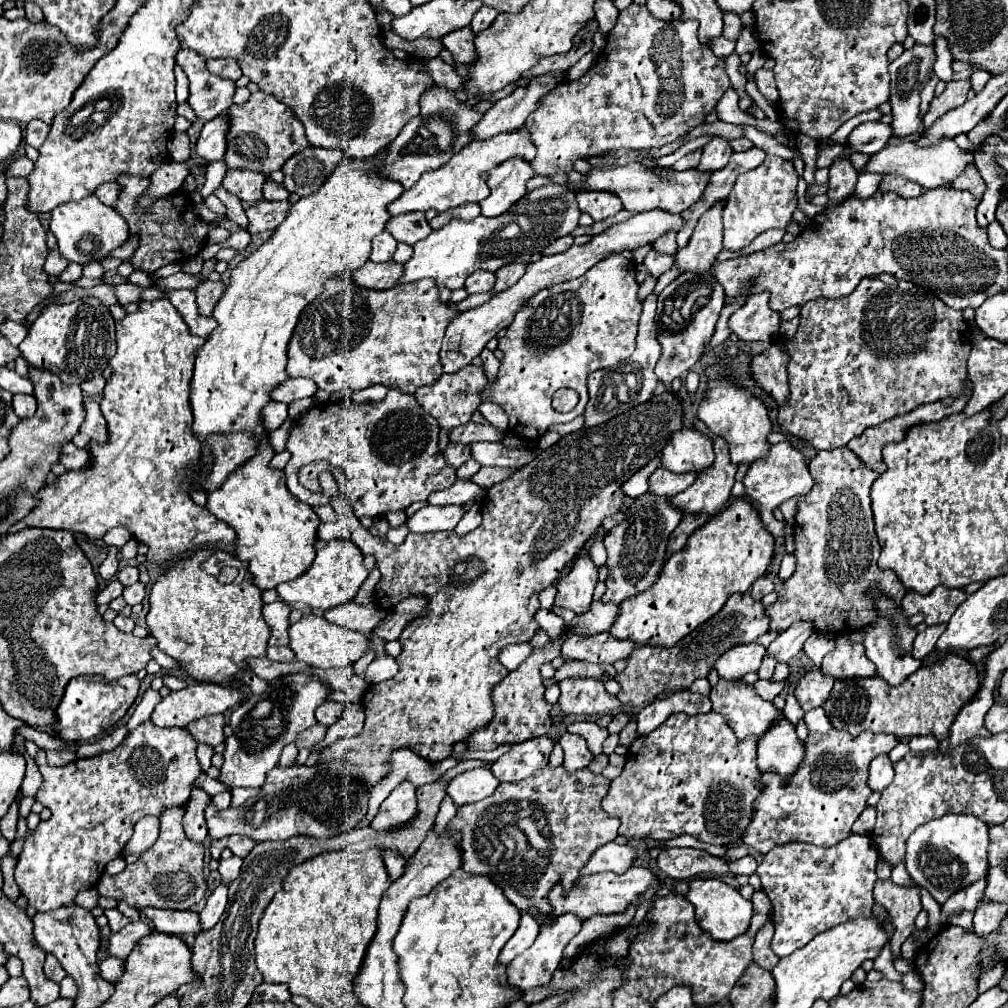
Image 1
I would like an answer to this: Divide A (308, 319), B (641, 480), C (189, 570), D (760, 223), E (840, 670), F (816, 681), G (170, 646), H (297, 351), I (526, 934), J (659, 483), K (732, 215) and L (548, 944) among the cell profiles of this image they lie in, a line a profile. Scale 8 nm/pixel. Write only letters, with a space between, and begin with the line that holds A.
A H
B
C G
D K
E
F
I
J
L

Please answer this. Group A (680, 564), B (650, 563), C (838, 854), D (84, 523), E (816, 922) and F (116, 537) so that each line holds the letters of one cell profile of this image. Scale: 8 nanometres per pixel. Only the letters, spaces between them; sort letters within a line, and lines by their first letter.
A
B
C E
D
F

